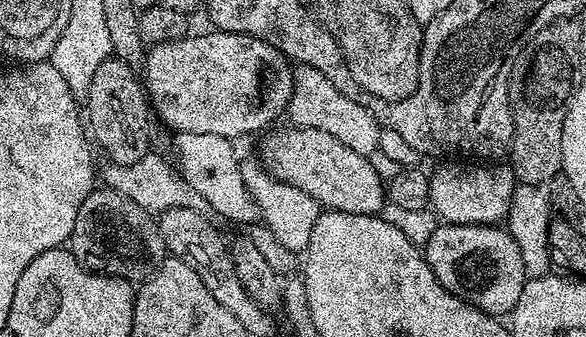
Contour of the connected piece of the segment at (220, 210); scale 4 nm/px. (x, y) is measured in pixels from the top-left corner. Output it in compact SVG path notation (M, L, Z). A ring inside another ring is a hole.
M180 132L174 136L174 146L178 154L178 171L180 175L185 178L186 182L194 188L197 194L204 199L209 209L214 213L220 214L222 217L228 220L234 220L236 222L242 222L245 219L250 220L254 214L256 216L256 206L250 202L246 197L246 186L248 190L248 184L244 182L242 176L242 168L240 162L235 155L236 152L233 148L235 146L233 141L229 138L217 136L215 133L194 133L194 132Z

